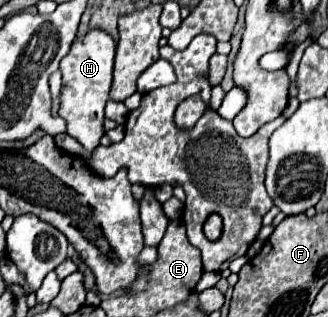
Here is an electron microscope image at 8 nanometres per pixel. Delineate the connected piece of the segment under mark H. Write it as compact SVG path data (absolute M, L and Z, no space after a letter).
M97 28L87 30L85 36L75 38L69 54L61 60L61 74L63 74L63 86L59 96L59 116L67 122L67 134L75 138L83 150L79 156L83 156L89 164L89 158L93 150L99 146L103 130L103 108L109 100L109 88L111 88L111 74L113 74L113 56L115 56L115 42L113 38Z

